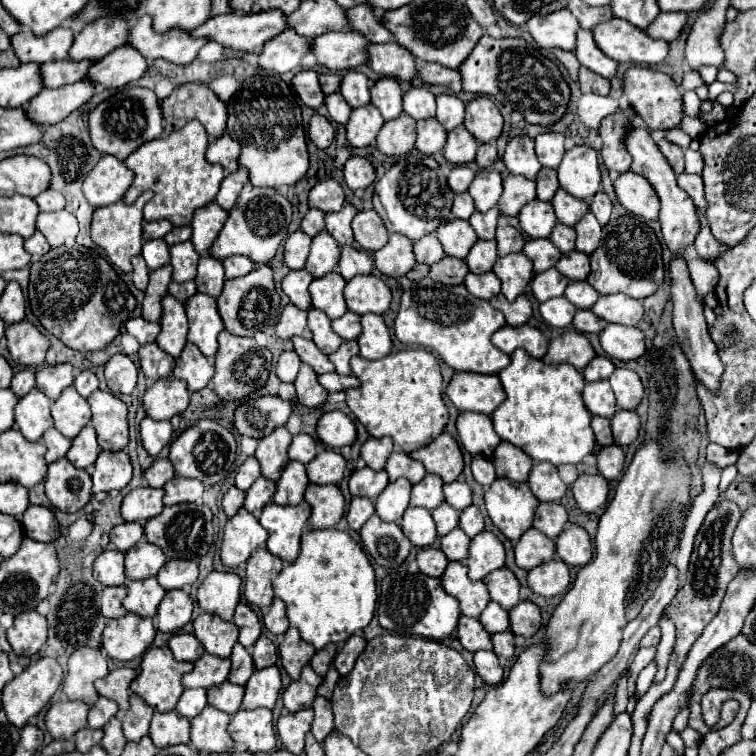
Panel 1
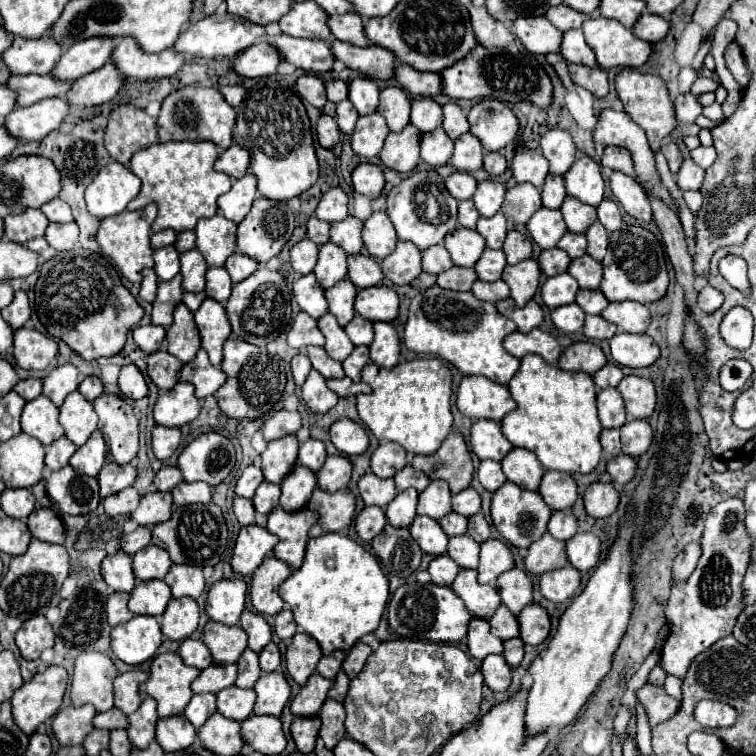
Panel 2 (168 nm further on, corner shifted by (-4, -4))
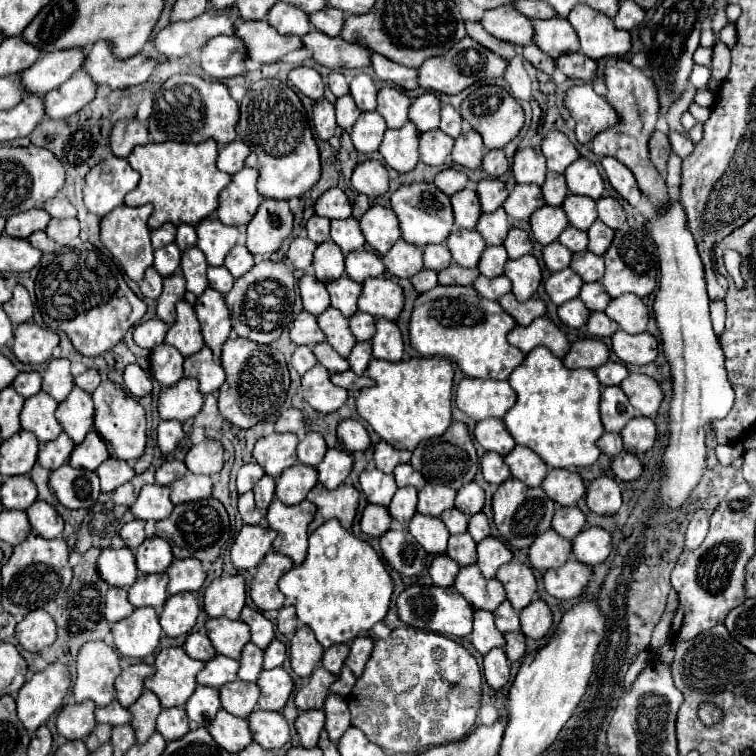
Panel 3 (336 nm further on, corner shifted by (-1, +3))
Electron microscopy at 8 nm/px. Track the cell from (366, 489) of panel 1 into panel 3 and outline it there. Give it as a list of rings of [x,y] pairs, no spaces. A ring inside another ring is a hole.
[[[378,469],[364,471],[360,475],[360,485],[362,485],[362,491],[370,503],[378,503],[384,507],[390,503],[390,499],[394,497],[394,493],[398,489],[394,475],[386,475]]]

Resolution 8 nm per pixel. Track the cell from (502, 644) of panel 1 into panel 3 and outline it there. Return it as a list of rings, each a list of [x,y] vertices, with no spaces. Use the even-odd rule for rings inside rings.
[[[508,633],[508,635],[504,635],[506,637],[506,647],[504,647],[504,651],[506,651],[506,657],[510,659],[510,661],[518,661],[518,659],[522,659],[524,657],[524,653],[526,653],[526,637],[524,637],[524,633]]]

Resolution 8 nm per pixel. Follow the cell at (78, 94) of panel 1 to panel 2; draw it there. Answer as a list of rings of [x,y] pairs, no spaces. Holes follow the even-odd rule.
[[[47,98],[27,108],[15,108],[5,120],[7,130],[21,142],[39,142],[51,130],[59,128],[69,112],[65,98]]]

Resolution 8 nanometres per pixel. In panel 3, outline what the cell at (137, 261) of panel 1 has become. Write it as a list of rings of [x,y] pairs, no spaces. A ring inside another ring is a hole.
[[[154,267],[146,269],[146,275],[140,281],[140,291],[142,291],[144,297],[150,297],[150,299],[160,297],[160,293],[162,293],[162,277],[158,275],[158,271]]]

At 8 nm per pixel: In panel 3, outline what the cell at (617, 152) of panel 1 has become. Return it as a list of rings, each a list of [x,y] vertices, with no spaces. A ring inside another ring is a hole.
[[[616,61],[614,65],[608,65],[604,71],[604,79],[606,79],[606,101],[618,109],[620,115],[620,123],[608,127],[606,131],[600,131],[594,139],[592,139],[592,151],[596,153],[598,159],[610,155],[616,157],[618,161],[622,161],[632,173],[638,187],[644,195],[648,195],[648,199],[652,201],[652,205],[658,209],[660,205],[668,203],[668,191],[664,185],[664,179],[658,175],[656,167],[652,165],[650,157],[648,157],[648,139],[656,127],[658,121],[658,97],[656,97],[656,87],[650,81],[650,77],[646,73],[642,73],[642,69],[636,69],[632,63],[628,61]]]

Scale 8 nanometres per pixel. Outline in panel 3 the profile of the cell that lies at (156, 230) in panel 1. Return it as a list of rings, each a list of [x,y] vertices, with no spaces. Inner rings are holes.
[[[164,223],[160,229],[152,231],[152,245],[154,245],[154,249],[160,249],[160,247],[172,243],[174,237],[176,237],[176,225]]]

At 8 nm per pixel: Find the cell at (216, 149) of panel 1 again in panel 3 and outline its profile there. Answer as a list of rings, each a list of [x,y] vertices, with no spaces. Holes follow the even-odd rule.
[[[236,139],[236,141],[232,141],[232,143],[228,143],[228,145],[224,145],[220,149],[220,153],[218,153],[218,167],[224,173],[234,175],[234,173],[238,173],[244,167],[244,161],[246,161],[248,153],[250,153],[248,145],[244,145],[240,139]]]

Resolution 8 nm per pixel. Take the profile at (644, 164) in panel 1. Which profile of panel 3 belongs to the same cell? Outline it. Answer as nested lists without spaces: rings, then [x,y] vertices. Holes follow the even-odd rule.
[[[588,83],[570,87],[564,97],[564,107],[576,121],[574,131],[580,143],[590,143],[596,133],[620,121],[616,111],[608,105],[608,101],[598,93],[594,93],[592,85]]]

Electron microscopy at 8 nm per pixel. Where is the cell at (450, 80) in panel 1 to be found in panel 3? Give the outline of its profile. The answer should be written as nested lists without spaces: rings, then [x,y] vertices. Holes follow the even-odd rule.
[[[370,53],[370,63],[372,63],[372,69],[380,81],[398,85],[402,89],[416,89],[418,87],[416,69],[408,69],[404,65],[388,61],[386,57],[382,57],[378,53]]]

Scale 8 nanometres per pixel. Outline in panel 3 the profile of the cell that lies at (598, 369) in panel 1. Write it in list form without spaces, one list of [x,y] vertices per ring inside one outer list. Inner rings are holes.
[[[608,361],[606,365],[596,369],[596,375],[604,387],[620,385],[628,377],[628,369],[626,369],[626,365],[622,365],[618,361]]]

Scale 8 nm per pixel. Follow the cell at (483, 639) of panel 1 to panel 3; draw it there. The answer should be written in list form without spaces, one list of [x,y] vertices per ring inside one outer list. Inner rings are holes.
[[[474,611],[472,645],[482,655],[486,655],[494,647],[504,647],[504,635],[496,629],[494,615],[490,611]]]

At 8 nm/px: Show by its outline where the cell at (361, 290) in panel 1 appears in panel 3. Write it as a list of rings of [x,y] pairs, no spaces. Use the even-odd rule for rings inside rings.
[[[376,277],[376,279],[364,281],[364,289],[358,299],[360,311],[364,311],[364,313],[382,311],[382,313],[372,313],[372,315],[396,321],[402,307],[404,307],[404,291],[396,281],[386,279],[386,277]]]

